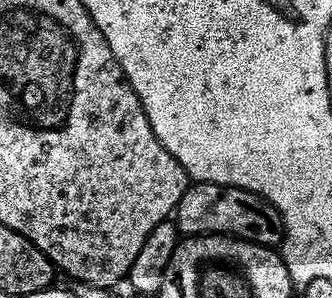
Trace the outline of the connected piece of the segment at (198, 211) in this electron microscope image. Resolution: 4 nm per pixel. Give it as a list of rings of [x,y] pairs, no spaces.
[[[193,182],[188,192],[178,201],[174,212],[176,230],[181,236],[231,235],[234,239],[249,239],[263,247],[275,248],[284,242],[284,218],[258,193],[223,187],[217,183]]]

